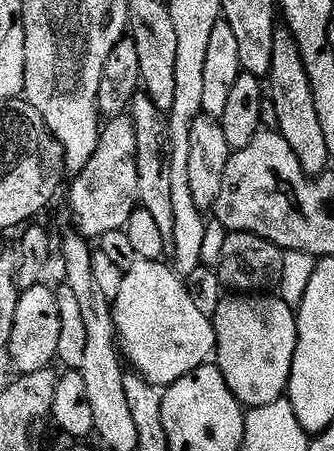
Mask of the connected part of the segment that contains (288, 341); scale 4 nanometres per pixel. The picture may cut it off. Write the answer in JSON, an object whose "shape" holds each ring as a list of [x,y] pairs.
{"shape":[[[227,295],[217,307],[213,324],[214,356],[229,391],[233,391],[240,405],[252,410],[284,400],[291,378],[293,355],[297,351],[297,313],[293,306],[285,303],[278,295]]]}

